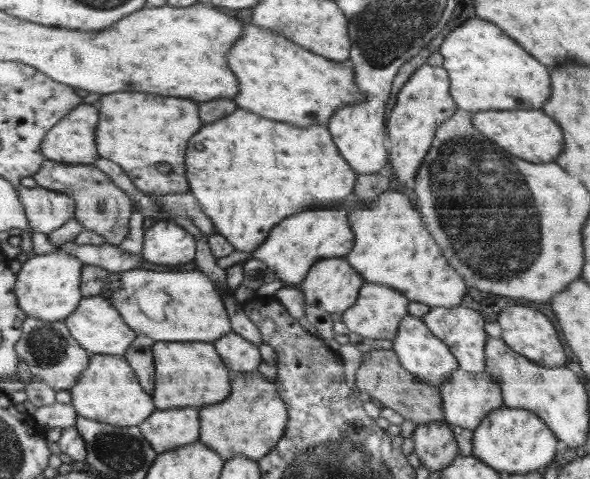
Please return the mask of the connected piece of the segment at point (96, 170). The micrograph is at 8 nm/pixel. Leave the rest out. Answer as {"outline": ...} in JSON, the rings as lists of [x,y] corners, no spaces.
{"outline":[[[48,159],[41,167],[41,171],[35,173],[33,177],[39,186],[68,193],[76,198],[78,200],[76,219],[86,230],[103,235],[108,244],[119,246],[129,238],[133,214],[137,212],[136,203],[109,174],[95,164],[66,164]]]}

